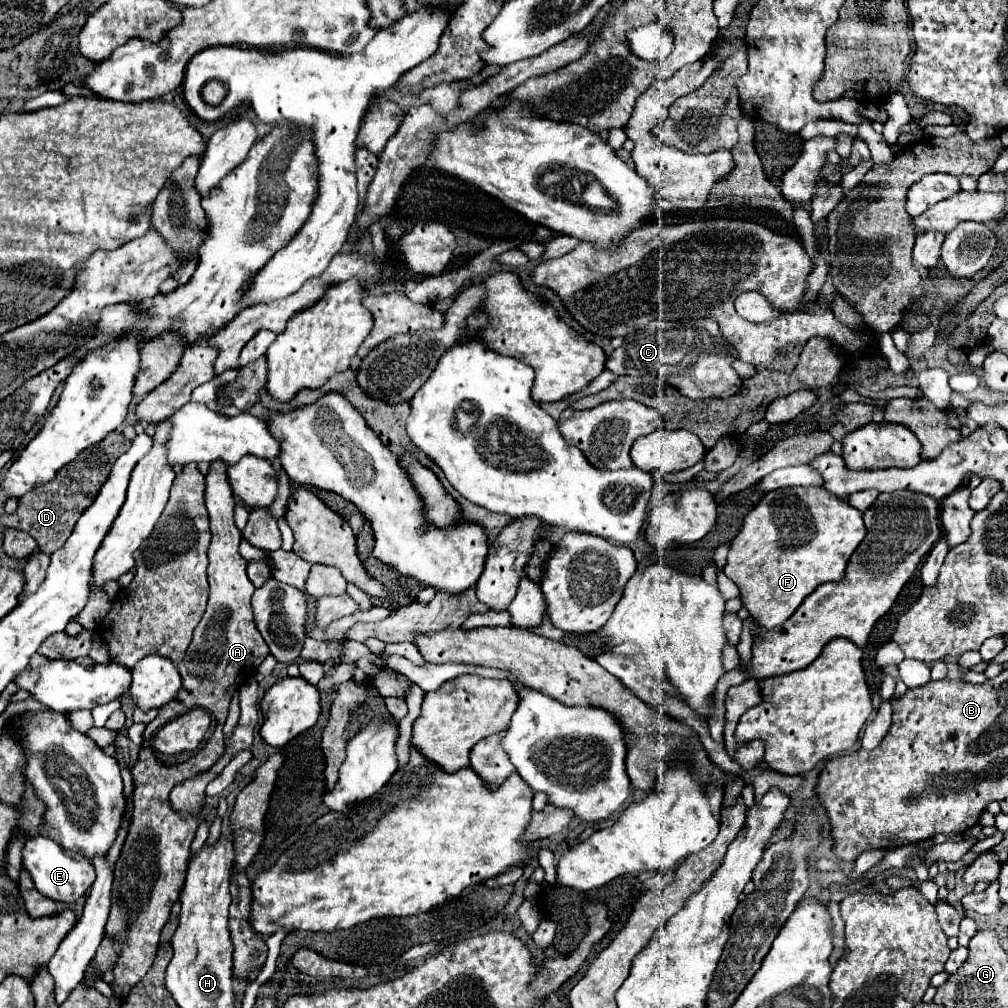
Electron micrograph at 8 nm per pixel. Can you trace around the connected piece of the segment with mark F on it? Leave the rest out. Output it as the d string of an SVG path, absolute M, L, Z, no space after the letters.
M785 487L769 491L757 507L745 517L743 529L731 541L725 575L739 587L743 607L765 629L783 625L819 585L827 581L839 581L845 575L849 557L865 537L865 525L861 513L847 501L831 495L821 487Z

